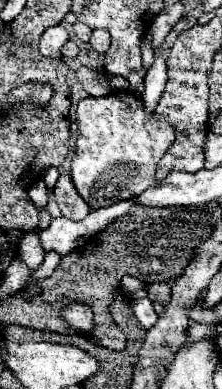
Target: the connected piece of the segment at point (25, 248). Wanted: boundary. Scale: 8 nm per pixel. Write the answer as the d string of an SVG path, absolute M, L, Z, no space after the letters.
M26 233L22 237L22 241L20 241L18 251L20 251L22 259L28 259L28 269L30 271L38 269L42 265L42 261L44 261L44 251L42 251L42 247L38 243L38 235L36 233Z

